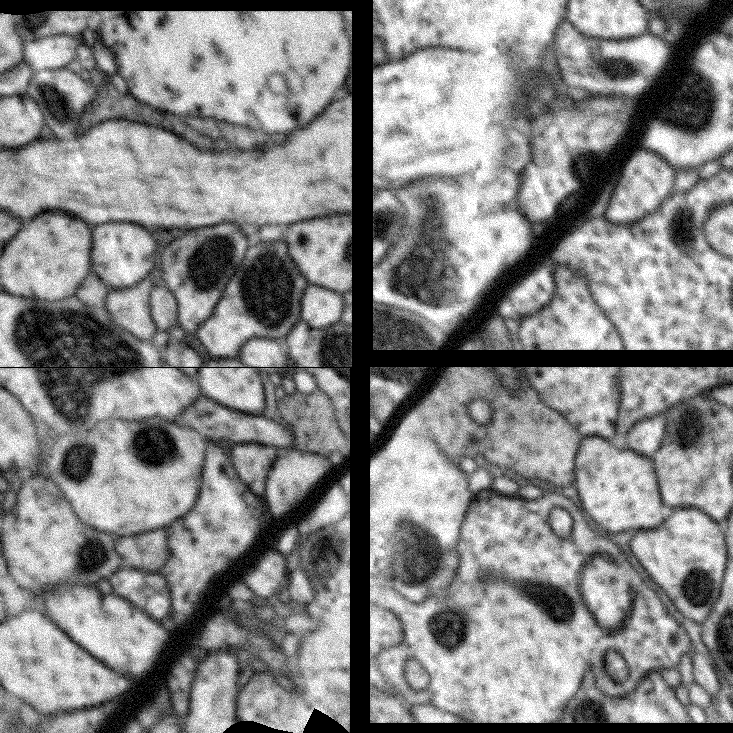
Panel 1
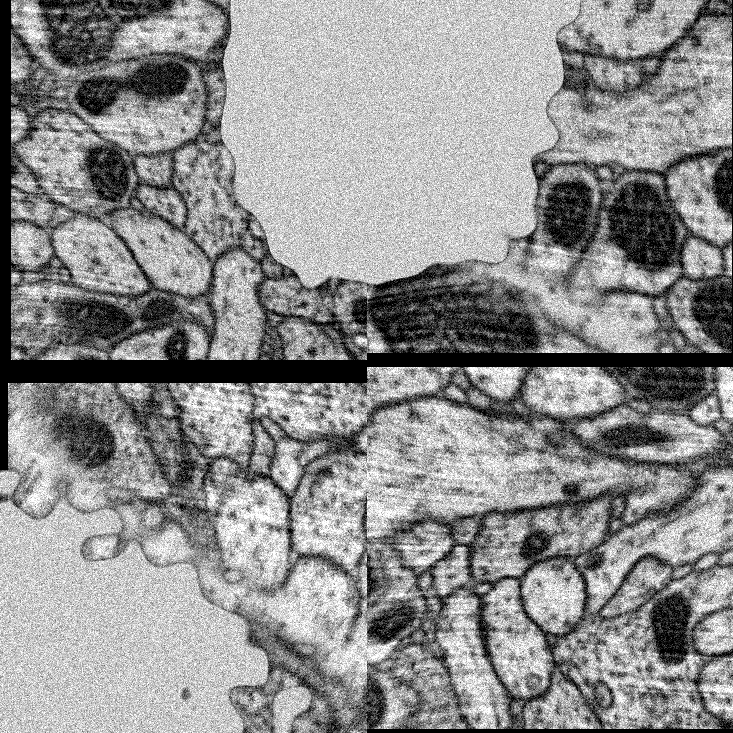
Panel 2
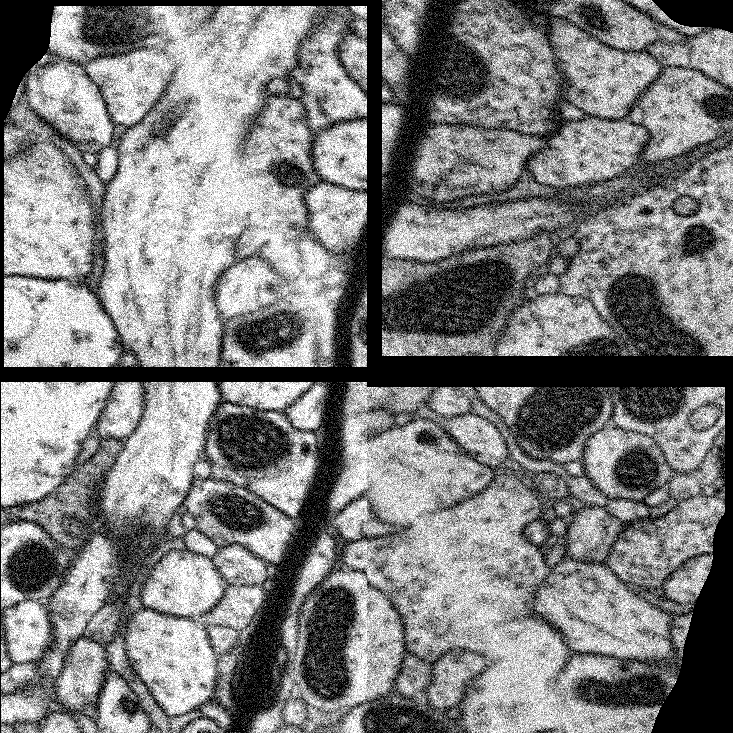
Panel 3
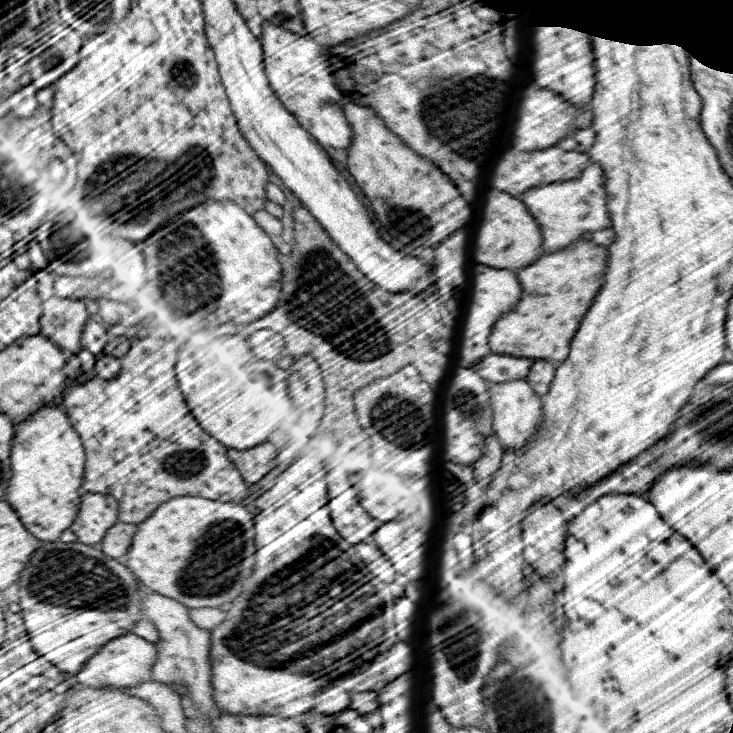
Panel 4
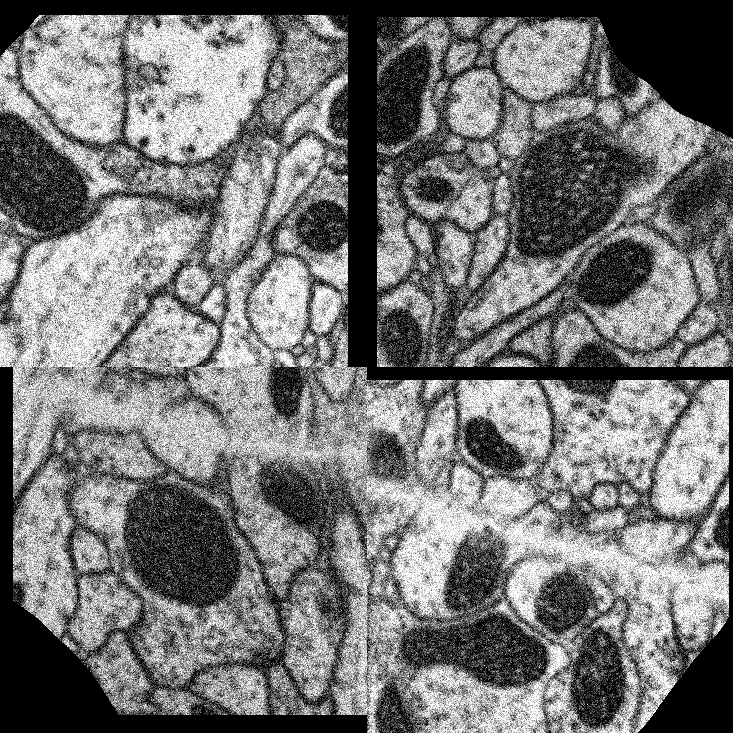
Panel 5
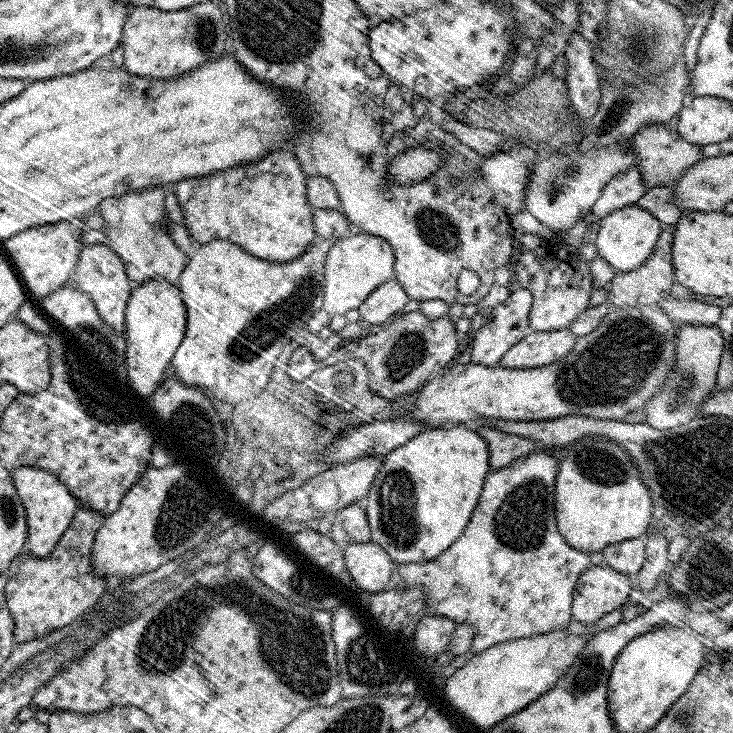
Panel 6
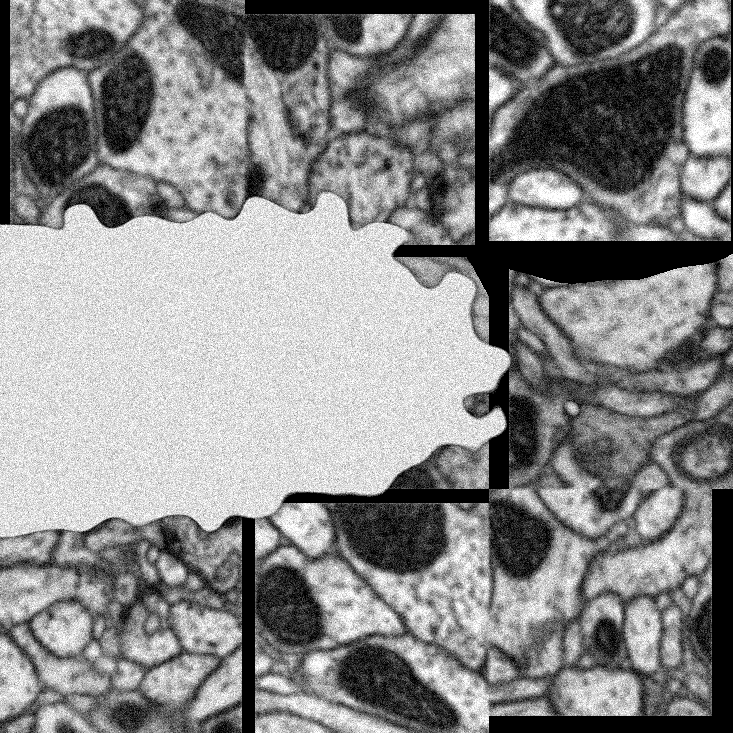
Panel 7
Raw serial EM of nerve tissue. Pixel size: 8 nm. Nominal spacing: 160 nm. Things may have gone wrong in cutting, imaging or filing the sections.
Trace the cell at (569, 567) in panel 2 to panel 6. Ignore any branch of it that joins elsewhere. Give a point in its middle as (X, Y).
(153, 320)

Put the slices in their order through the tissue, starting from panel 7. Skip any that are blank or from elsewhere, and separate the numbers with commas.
7, 6, 5, 4, 3, 2, 1

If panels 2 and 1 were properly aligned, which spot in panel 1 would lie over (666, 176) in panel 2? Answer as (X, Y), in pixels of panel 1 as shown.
(295, 238)

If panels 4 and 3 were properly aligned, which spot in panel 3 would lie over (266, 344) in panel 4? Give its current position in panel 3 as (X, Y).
(460, 411)

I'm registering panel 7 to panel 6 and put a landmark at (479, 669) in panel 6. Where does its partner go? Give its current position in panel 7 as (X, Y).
(588, 673)

